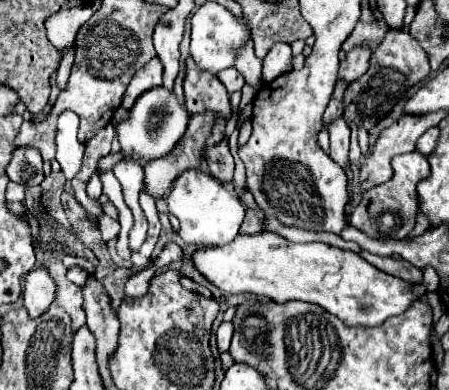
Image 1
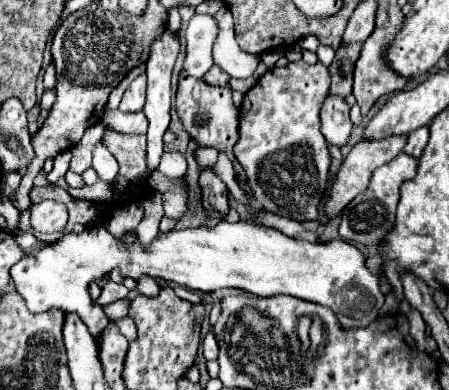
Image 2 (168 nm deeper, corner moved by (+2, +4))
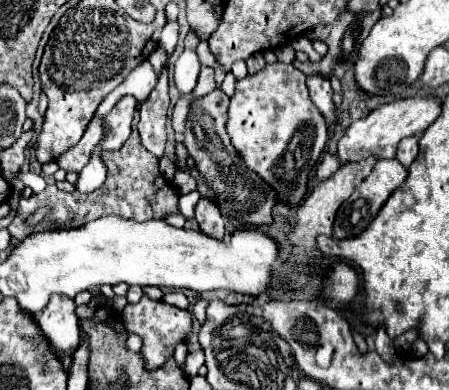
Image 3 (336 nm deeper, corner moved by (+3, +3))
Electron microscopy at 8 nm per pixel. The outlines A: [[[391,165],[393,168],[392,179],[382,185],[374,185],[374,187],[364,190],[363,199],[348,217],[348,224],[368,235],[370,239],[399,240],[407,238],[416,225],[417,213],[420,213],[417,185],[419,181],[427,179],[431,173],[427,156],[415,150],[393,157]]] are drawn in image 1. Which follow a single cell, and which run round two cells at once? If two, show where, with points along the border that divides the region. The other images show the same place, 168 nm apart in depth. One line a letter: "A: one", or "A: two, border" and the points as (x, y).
A: one

